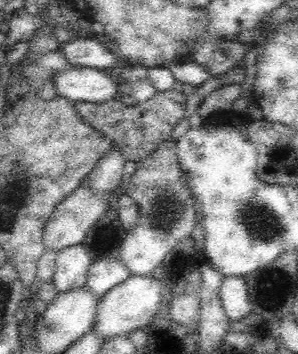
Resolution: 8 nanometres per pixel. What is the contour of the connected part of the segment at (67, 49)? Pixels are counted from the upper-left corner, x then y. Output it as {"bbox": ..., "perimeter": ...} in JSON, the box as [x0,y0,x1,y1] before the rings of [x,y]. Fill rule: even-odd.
{"bbox":[60,37,119,72],"perimeter":[[[75,37],[66,42],[60,49],[66,61],[74,66],[94,67],[111,72],[119,63],[116,54],[112,53],[97,38]]]}

